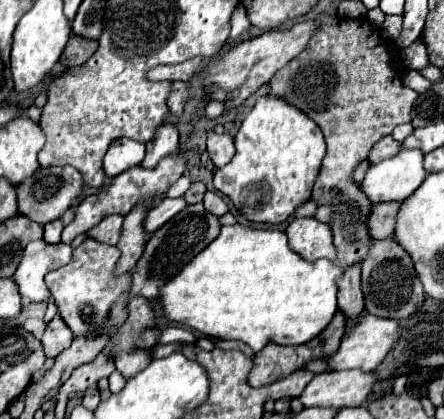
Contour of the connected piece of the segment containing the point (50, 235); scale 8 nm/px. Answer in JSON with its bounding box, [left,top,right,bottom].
[44,210,74,244]

